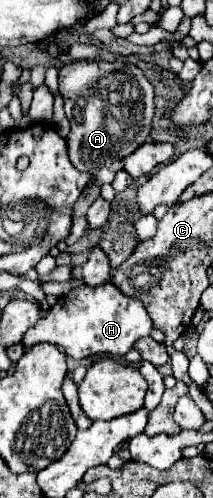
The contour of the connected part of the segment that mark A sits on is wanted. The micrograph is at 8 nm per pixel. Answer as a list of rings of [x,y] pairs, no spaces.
[[[74,61],[60,69],[60,93],[64,95],[64,109],[70,121],[72,133],[68,135],[68,153],[76,169],[94,175],[96,185],[112,183],[114,173],[122,169],[120,159],[136,151],[148,141],[154,117],[154,87],[142,69],[134,63],[124,61]]]

